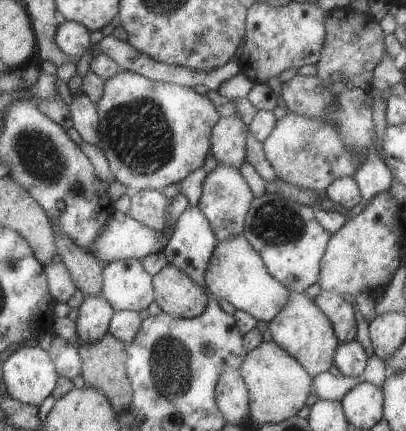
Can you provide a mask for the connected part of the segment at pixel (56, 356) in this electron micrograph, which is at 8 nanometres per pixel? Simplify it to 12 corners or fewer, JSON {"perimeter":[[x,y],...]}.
{"perimeter":[[54,335],[48,352],[58,376],[74,380],[78,346]]}

